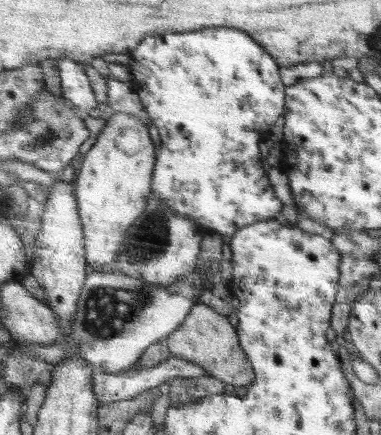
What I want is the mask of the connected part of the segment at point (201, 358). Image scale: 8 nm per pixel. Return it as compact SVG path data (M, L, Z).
M201 302L193 305L181 326L168 335L164 343L168 345L171 356L183 357L191 363L201 365L207 374L225 384L232 384L234 387L249 387L254 381L251 361L240 347L239 333L225 315L213 310L213 306L205 306Z

